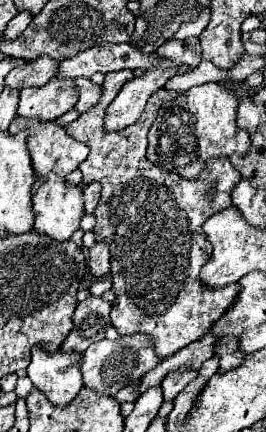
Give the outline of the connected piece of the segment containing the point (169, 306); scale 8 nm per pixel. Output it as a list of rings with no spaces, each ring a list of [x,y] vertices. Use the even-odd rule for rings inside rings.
[[[166,88],[156,90],[150,96],[140,120],[136,120],[132,126],[120,132],[102,130],[100,120],[104,118],[104,112],[96,112],[96,106],[80,114],[74,122],[64,126],[68,136],[90,146],[90,154],[80,166],[82,184],[98,182],[102,186],[102,198],[94,210],[94,216],[96,216],[94,236],[110,246],[110,256],[112,256],[110,278],[112,278],[112,292],[116,294],[116,300],[112,302],[112,312],[110,312],[112,326],[118,330],[120,336],[132,336],[136,332],[148,334],[154,342],[158,358],[172,356],[178,350],[186,348],[188,344],[200,340],[210,330],[210,324],[216,322],[216,318],[220,318],[220,314],[224,314],[224,310],[232,304],[232,298],[236,298],[236,284],[224,286],[220,290],[210,290],[202,286],[198,274],[200,274],[202,264],[208,260],[208,254],[212,252],[212,246],[208,244],[202,232],[202,224],[212,214],[232,206],[232,190],[242,180],[242,176],[232,168],[228,158],[220,158],[220,160],[214,158],[208,162],[208,170],[206,170],[210,180],[200,182],[198,178],[196,182],[192,182],[192,180],[180,178],[174,172],[160,170],[154,162],[146,158],[146,148],[148,148],[146,136],[154,118],[158,116],[160,106],[180,94],[182,92],[172,92]]]

